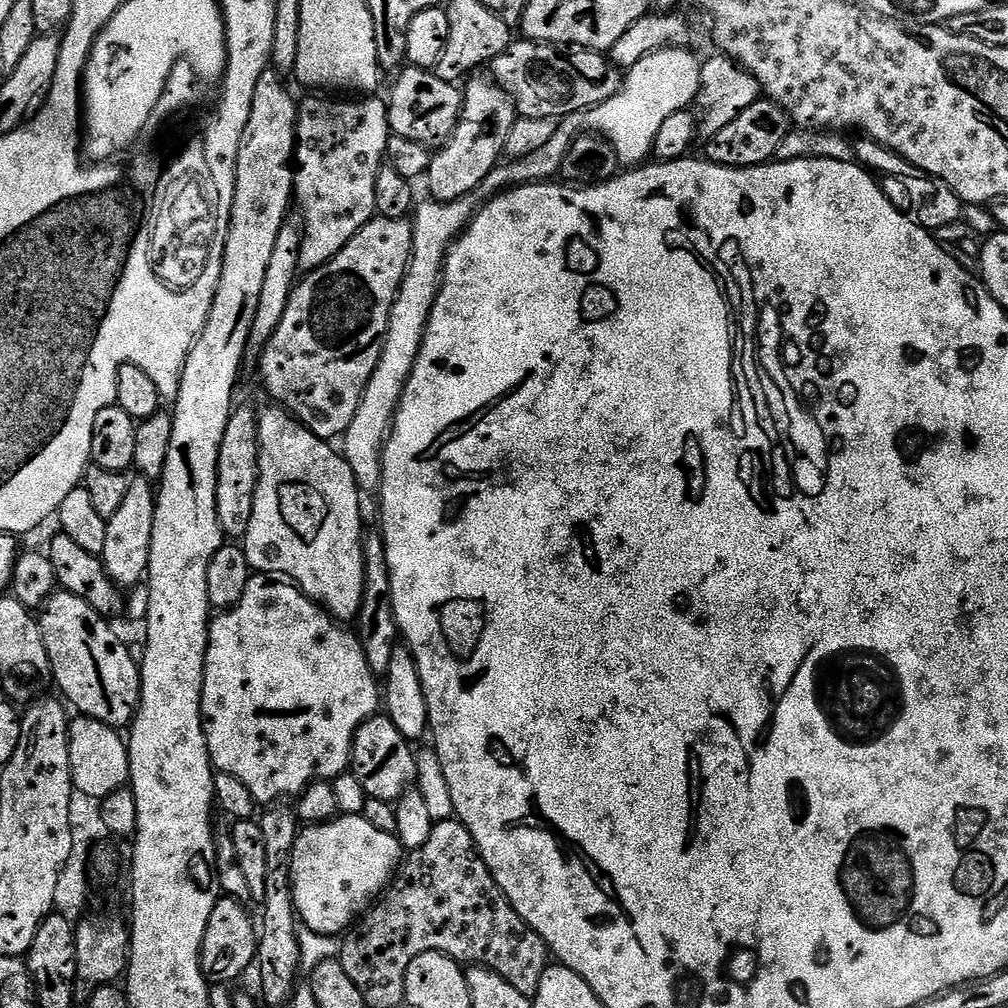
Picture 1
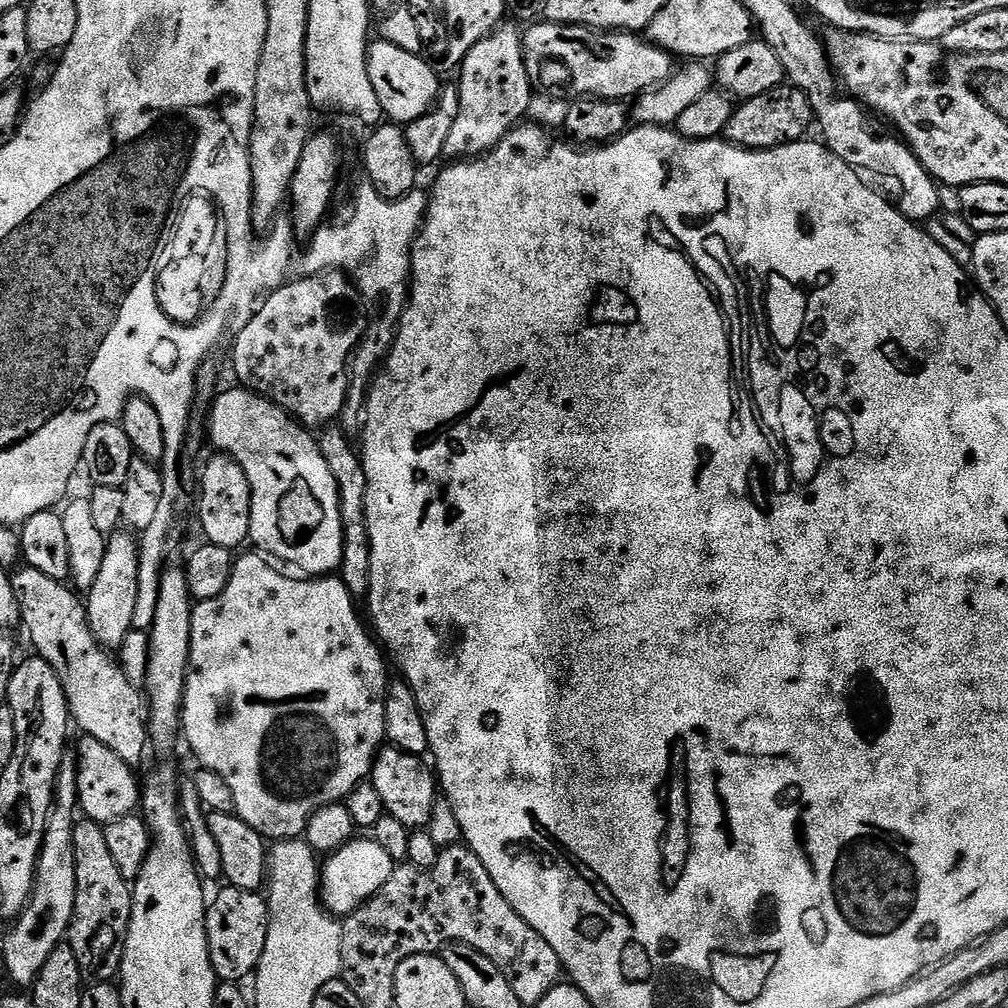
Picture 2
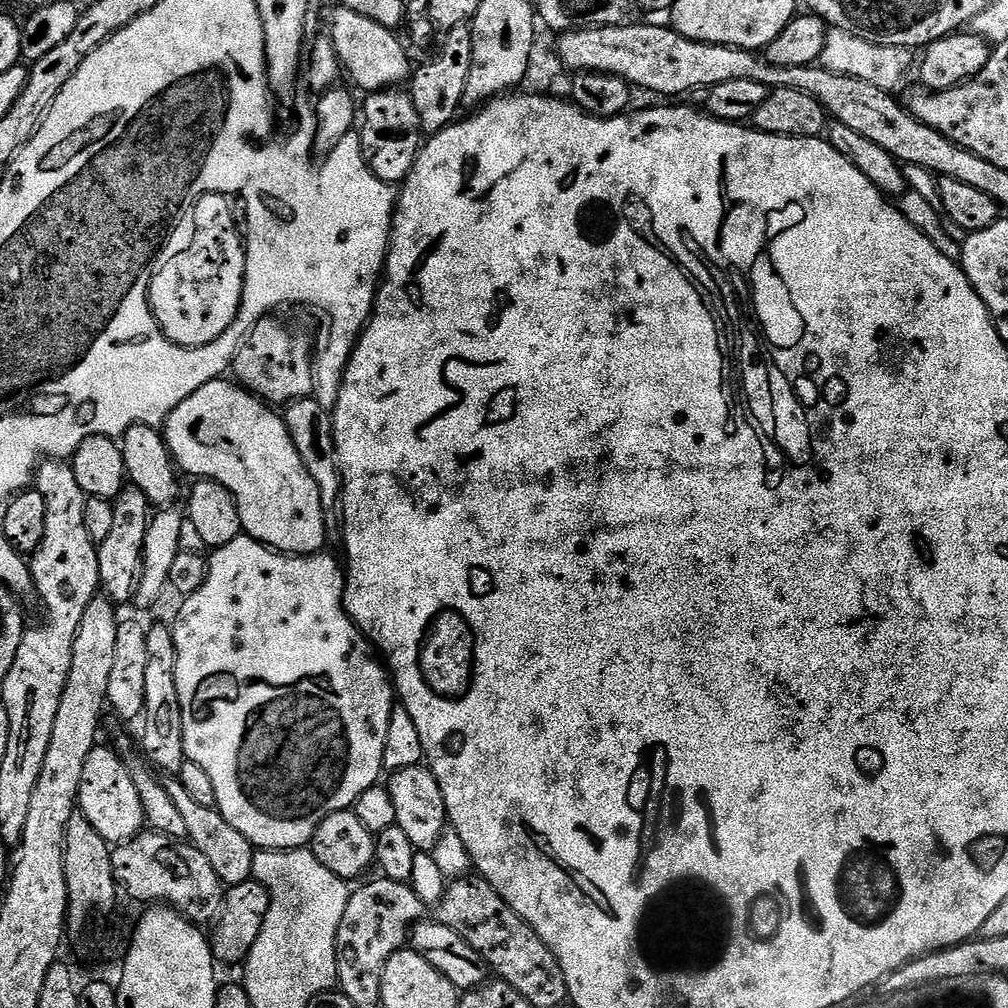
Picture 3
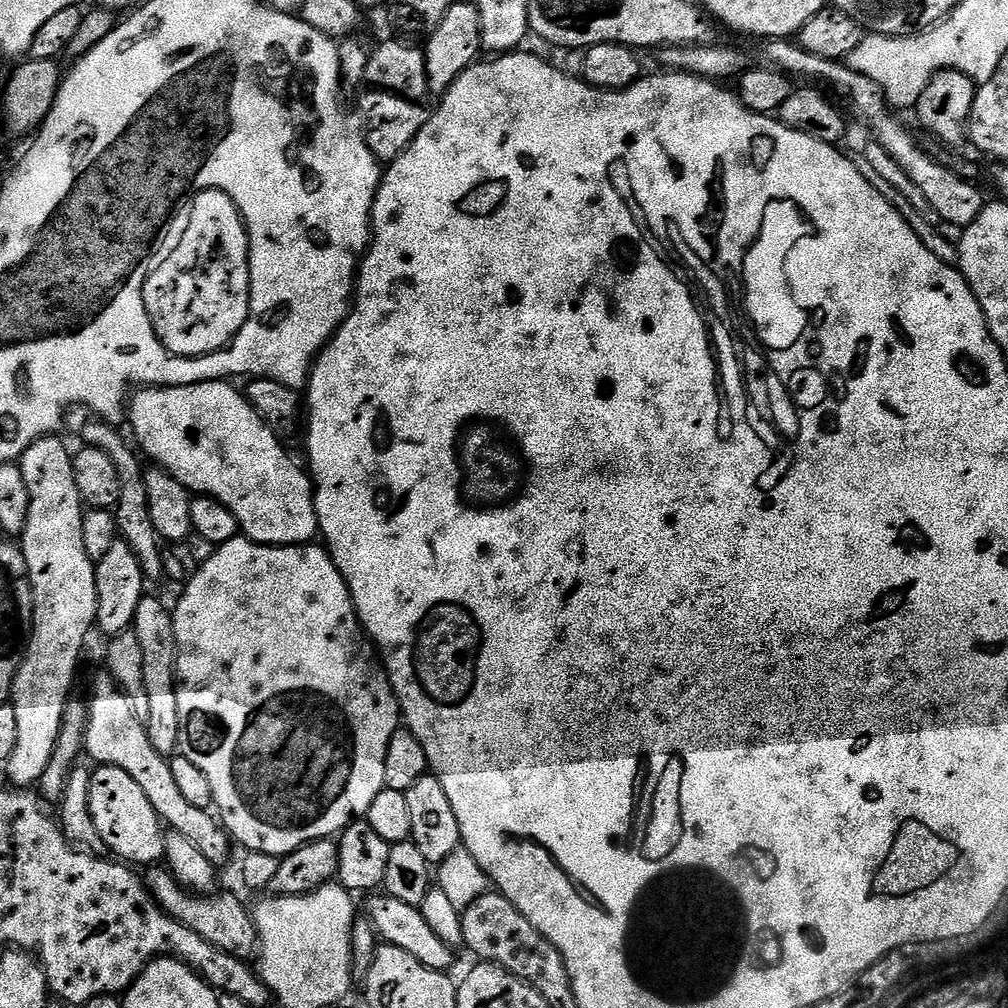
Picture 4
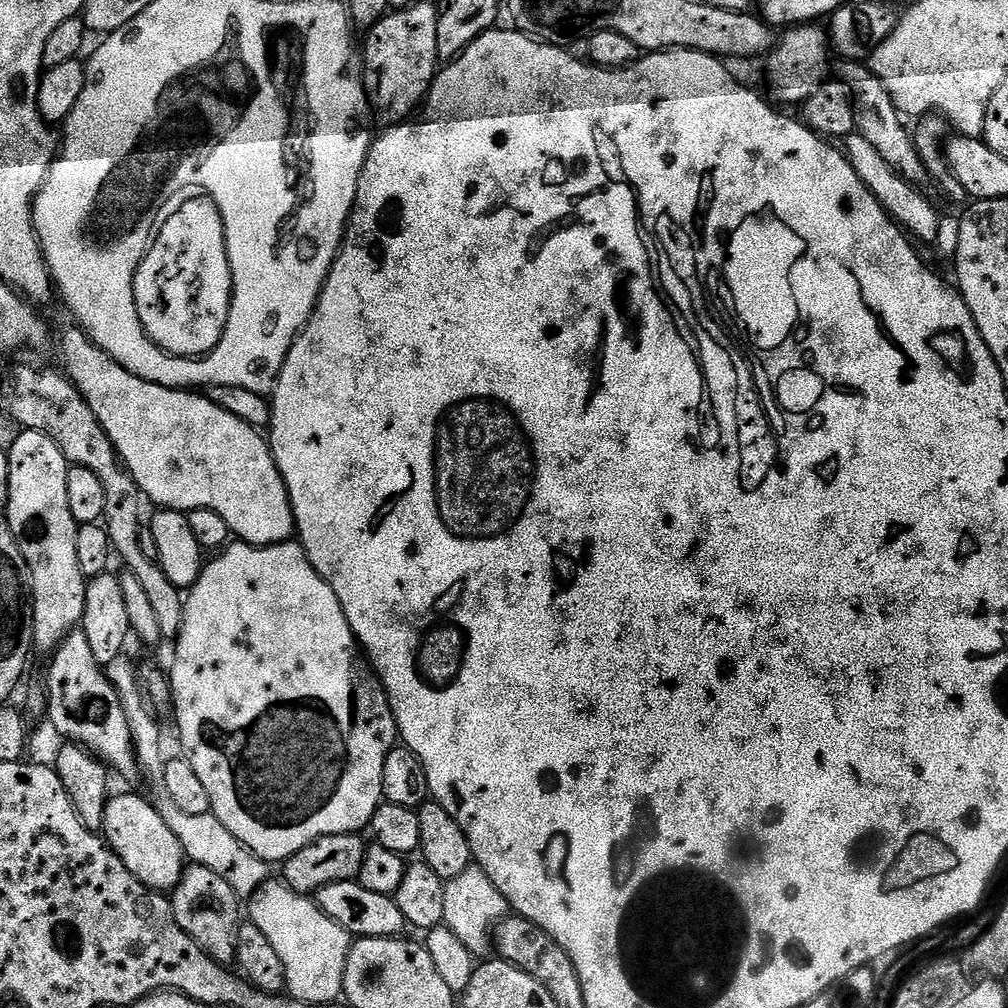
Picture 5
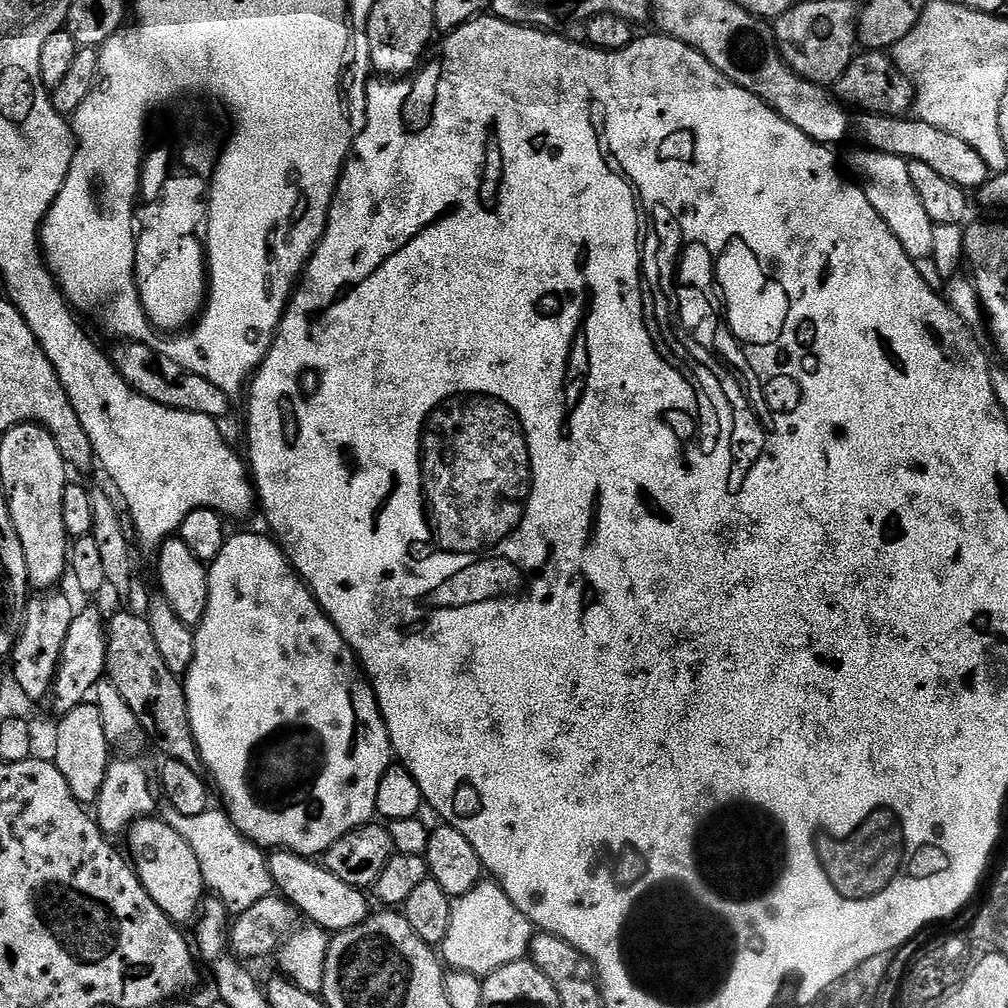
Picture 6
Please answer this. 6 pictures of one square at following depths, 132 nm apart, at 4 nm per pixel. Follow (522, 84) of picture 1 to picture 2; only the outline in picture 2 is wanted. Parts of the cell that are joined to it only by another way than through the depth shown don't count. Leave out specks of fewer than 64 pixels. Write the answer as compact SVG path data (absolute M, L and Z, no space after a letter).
M536 22L523 29L524 65L533 89L551 96L567 98L569 101L591 98L594 100L631 101L640 93L660 87L674 75L674 57L643 35L619 30L597 30L578 24L554 24Z

